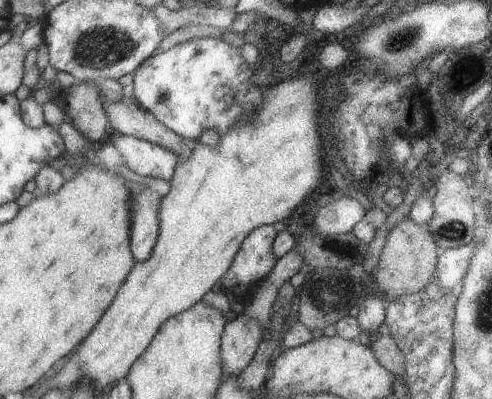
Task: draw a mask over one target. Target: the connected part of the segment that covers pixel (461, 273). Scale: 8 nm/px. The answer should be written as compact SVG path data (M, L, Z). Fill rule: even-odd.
M469 242L457 248L445 250L439 258L436 258L437 272L439 276L435 276L435 282L439 284L441 292L444 290L453 290L453 288L461 288L461 278L465 278L467 268L469 268L469 254L473 254L475 244Z

